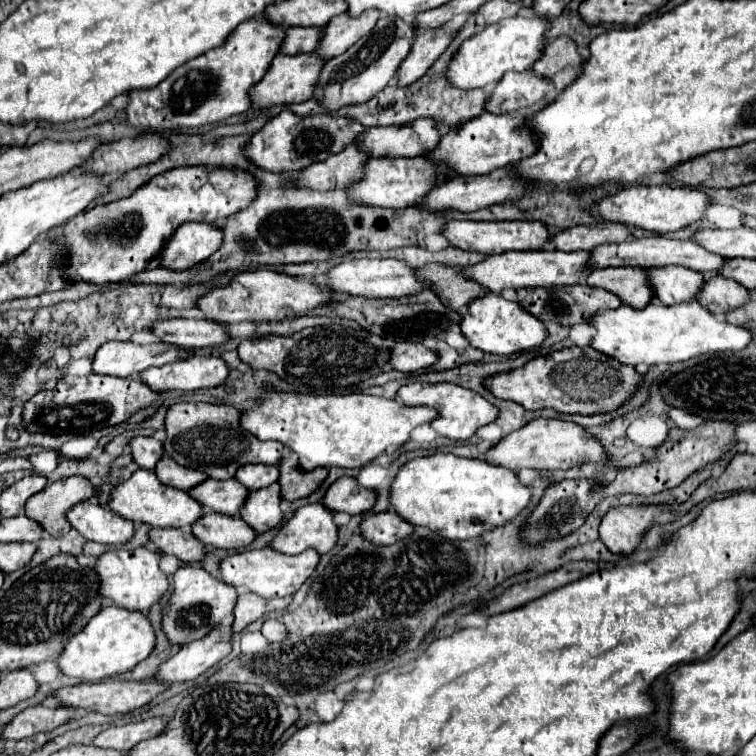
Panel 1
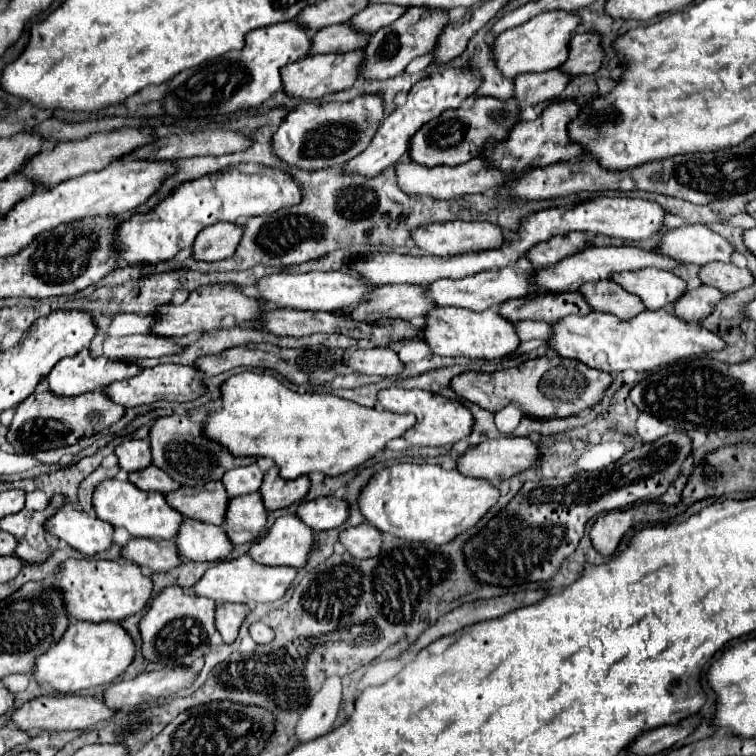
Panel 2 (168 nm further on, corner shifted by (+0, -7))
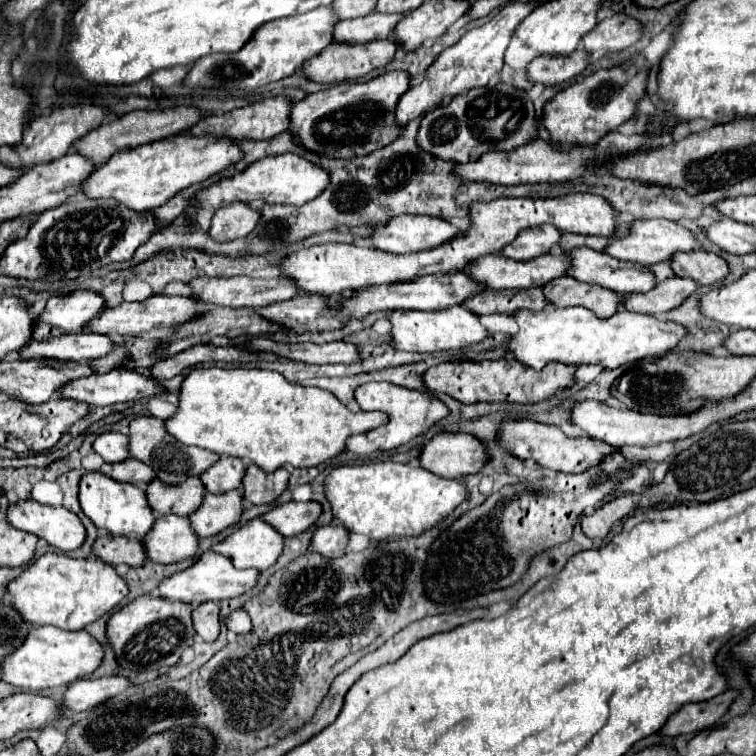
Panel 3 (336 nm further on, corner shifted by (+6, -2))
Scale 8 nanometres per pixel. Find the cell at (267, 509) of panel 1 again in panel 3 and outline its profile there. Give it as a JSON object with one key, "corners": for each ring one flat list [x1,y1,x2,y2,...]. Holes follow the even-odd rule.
{"corners":[[228,491,222,495,206,493,200,509,190,515,192,529,200,537,214,537,220,531,236,525,242,517,242,493]]}

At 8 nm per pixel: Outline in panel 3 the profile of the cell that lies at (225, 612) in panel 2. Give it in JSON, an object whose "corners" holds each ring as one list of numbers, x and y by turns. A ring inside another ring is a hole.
{"corners":[[206,601,206,603,200,603,194,613,192,613,192,619,196,623,196,633,212,643,218,639,220,635,220,605,216,601]]}

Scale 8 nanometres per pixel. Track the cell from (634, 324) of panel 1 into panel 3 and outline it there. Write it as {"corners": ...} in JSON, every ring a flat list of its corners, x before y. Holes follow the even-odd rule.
{"corners":[[556,307,544,311,522,309,522,313,516,313,514,317,518,319,520,331,506,343,506,347,518,361,536,371,540,371,548,361,560,361,566,365,596,363,606,369,616,369,646,357,666,355,688,335,688,329,680,323,662,321,654,315,642,315,626,309,620,309,608,319,598,319,590,309,582,307]]}

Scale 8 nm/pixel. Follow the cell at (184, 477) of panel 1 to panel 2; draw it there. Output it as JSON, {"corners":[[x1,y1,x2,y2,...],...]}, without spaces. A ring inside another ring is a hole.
{"corners":[[146,466,144,470,136,470,128,474,128,480,138,486,140,490,154,490,160,494,172,492,178,488,178,482,174,482,166,472,158,470,156,466]]}

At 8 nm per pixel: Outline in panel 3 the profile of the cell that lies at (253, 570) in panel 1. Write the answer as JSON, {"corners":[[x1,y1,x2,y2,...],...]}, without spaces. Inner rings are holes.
{"corners":[[208,551,204,553,192,567,188,567,186,571,174,573,172,577,168,577,166,581,160,583,160,595,170,599,170,601,184,601,184,603,194,603,200,605,204,601,222,601,222,599,232,599,232,597,240,597,242,593,248,593,256,587,258,583,258,569,236,569,232,565,232,561,220,553]]}

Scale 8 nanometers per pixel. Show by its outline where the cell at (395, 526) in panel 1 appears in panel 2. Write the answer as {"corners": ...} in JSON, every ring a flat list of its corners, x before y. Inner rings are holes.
{"corners":[[360,524,360,526,354,526,354,528,342,530,340,536,338,536,338,542,354,558,372,558,380,552,382,534,370,524]]}

